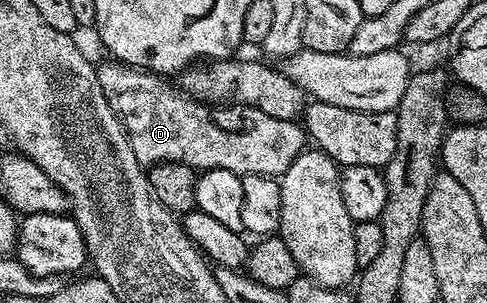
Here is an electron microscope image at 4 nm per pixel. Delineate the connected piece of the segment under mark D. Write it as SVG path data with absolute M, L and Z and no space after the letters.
M116 60L108 61L97 66L99 88L103 88L107 104L111 104L117 118L125 125L131 148L146 168L167 162L178 162L180 166L191 167L194 172L230 170L242 176L262 174L268 178L280 179L301 155L301 151L306 149L307 135L300 121L275 120L275 116L267 116L267 112L259 112L250 106L225 104L218 108L216 105L203 103L198 98L191 98L180 89L172 90L162 75L150 74L148 70L126 66L125 63Z

